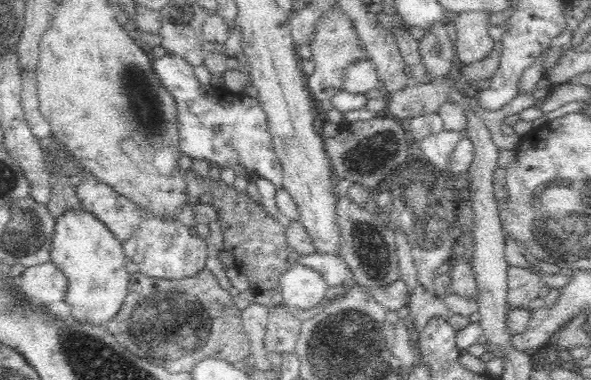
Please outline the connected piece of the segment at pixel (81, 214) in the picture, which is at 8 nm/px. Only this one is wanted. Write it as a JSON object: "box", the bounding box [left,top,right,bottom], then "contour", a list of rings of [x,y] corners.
{"box":[51,209,130,325],"contour":[[[84,209],[66,210],[55,220],[51,244],[51,263],[68,281],[63,298],[70,307],[72,319],[82,323],[105,325],[121,309],[128,292],[130,274],[127,272],[122,245],[110,229]]]}

